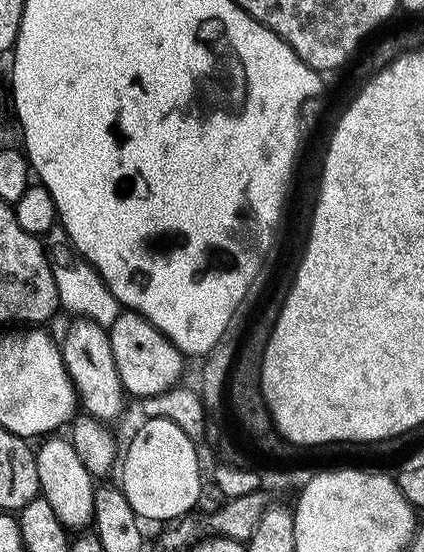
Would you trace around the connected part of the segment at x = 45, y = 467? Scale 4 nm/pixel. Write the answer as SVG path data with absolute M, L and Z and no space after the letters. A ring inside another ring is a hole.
M50 435L37 446L35 452L36 468L39 471L40 495L48 499L52 511L56 511L56 519L70 531L82 531L93 522L93 499L96 488L92 477L81 463L73 443L65 436Z

